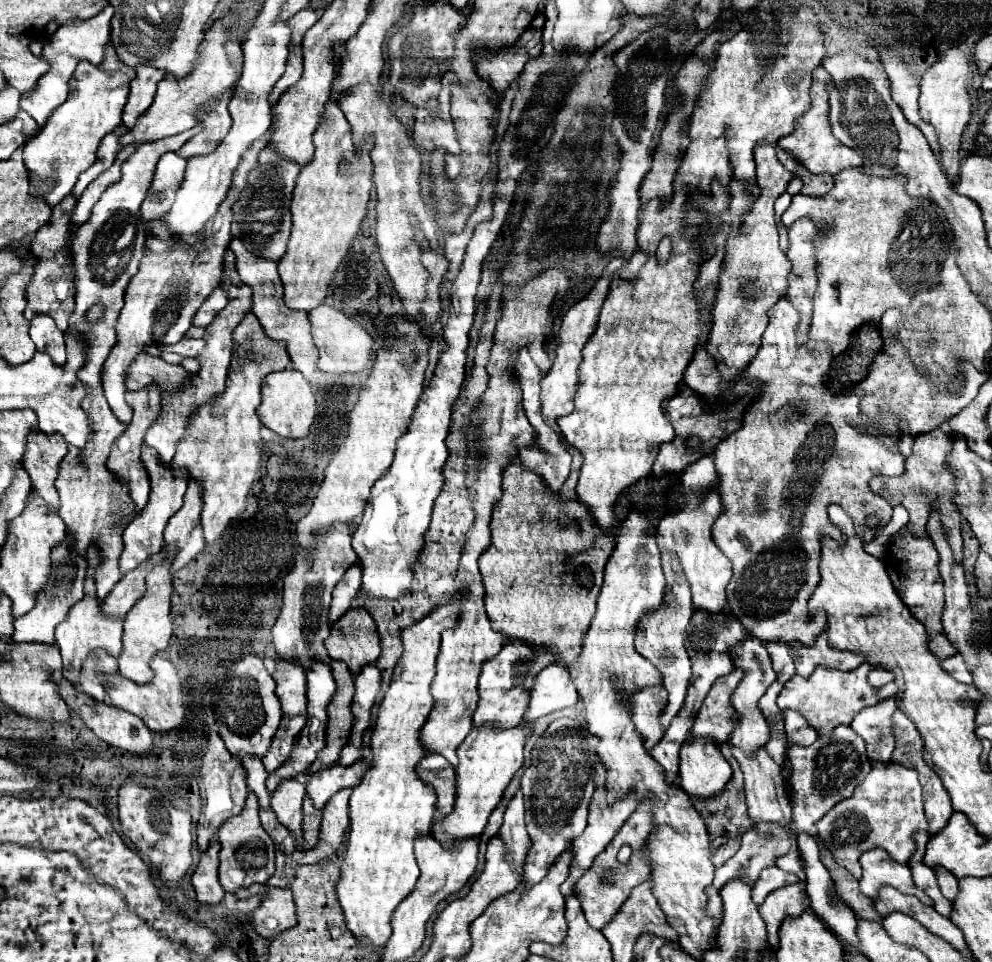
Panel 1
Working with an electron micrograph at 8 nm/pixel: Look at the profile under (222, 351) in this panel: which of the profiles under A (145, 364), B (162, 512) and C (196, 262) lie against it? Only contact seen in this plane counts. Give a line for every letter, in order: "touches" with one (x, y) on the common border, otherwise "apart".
A: touches (181, 389)
B: touches (156, 455)
C: touches (222, 262)

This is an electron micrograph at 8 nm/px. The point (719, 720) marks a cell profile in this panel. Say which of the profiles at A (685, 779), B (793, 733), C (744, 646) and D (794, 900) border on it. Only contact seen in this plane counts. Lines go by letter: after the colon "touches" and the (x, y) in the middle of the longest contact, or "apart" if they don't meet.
A: touches (705, 737)
B: apart
C: touches (731, 703)
D: apart

